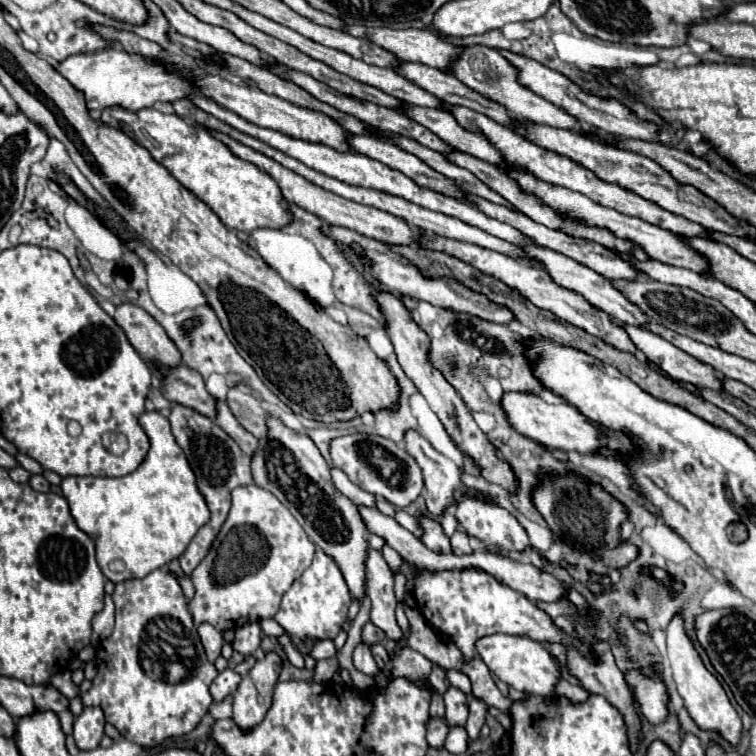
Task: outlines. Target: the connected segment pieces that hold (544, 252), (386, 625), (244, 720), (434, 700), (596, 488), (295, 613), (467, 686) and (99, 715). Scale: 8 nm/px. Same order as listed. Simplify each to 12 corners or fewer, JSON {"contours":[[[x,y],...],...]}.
{"contours":[[[523,246],[559,286],[583,294],[621,324],[645,328],[649,316],[613,282],[549,250]],[[379,550],[365,558],[371,622],[401,642],[393,572]],[[279,656],[257,660],[233,694],[243,732],[265,718],[279,678]],[[433,690],[431,696],[431,718],[439,718],[445,714],[443,696]],[[581,474],[545,476],[533,506],[553,544],[539,556],[595,596],[639,556],[627,508]],[[331,556],[285,592],[273,620],[293,638],[327,640],[351,594]],[[451,670],[450,684],[472,696],[471,682],[465,674]],[[83,708],[73,728],[79,750],[95,750],[103,738],[101,708]]]}

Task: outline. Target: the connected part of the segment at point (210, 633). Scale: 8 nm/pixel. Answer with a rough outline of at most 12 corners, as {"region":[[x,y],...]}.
{"region":[[199,624],[207,658],[215,662],[223,646],[221,632],[211,624]]}

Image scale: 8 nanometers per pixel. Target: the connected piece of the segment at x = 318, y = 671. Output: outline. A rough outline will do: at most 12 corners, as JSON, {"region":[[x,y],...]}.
{"region":[[337,654],[317,662],[313,680],[329,682],[339,668]]}

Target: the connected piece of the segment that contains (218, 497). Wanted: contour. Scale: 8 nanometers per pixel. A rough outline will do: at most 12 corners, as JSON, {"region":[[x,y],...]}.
{"region":[[171,406],[175,442],[211,512],[179,556],[187,576],[209,552],[251,458],[211,418]]}

